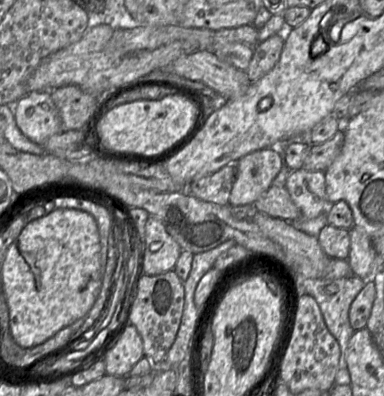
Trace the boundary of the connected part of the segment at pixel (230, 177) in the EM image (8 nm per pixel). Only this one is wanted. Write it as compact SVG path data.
M227 164L210 175L193 180L186 187L186 191L180 192L188 192L202 201L226 205L229 203L234 180L235 164Z

